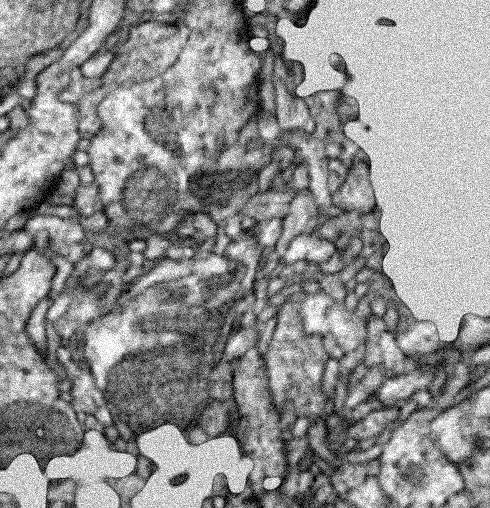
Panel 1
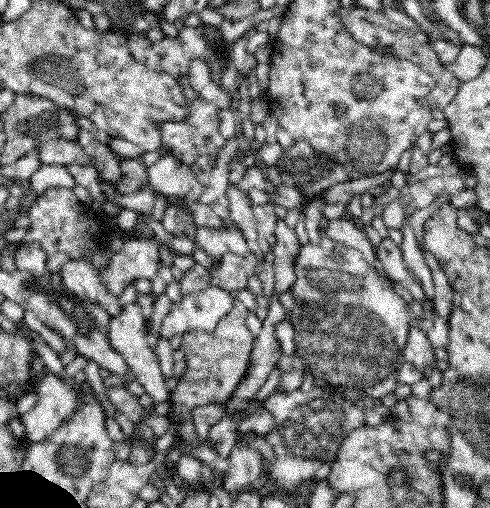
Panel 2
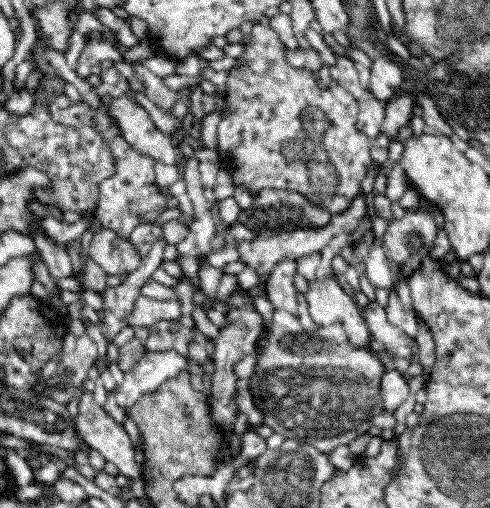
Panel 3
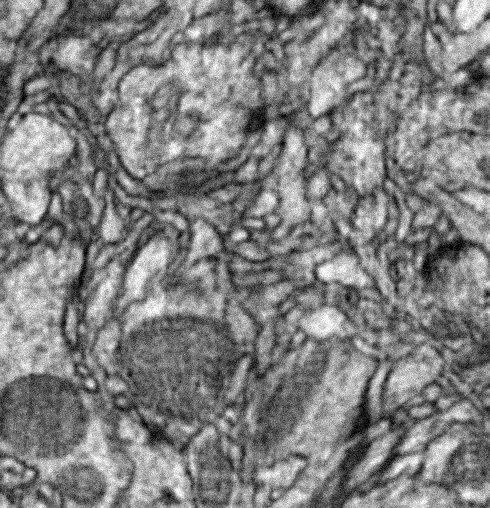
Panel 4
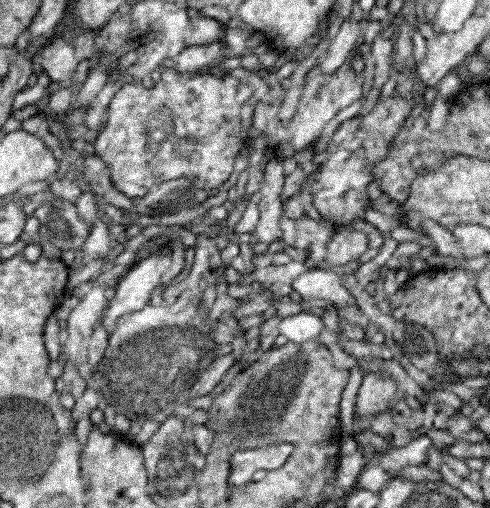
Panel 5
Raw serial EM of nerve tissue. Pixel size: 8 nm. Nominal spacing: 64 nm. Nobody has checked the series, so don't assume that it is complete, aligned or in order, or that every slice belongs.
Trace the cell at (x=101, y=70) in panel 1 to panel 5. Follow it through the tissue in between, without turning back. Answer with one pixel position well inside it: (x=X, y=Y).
(x=93, y=85)

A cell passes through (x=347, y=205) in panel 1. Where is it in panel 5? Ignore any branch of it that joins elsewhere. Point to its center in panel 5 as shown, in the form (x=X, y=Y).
(x=348, y=246)

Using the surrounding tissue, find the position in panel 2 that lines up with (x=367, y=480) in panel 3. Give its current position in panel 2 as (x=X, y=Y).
(x=398, y=435)

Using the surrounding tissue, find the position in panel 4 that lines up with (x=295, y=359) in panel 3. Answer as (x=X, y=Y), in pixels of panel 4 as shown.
(x=195, y=308)

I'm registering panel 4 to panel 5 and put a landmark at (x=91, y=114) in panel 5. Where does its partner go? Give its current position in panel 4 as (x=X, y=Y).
(x=101, y=97)

